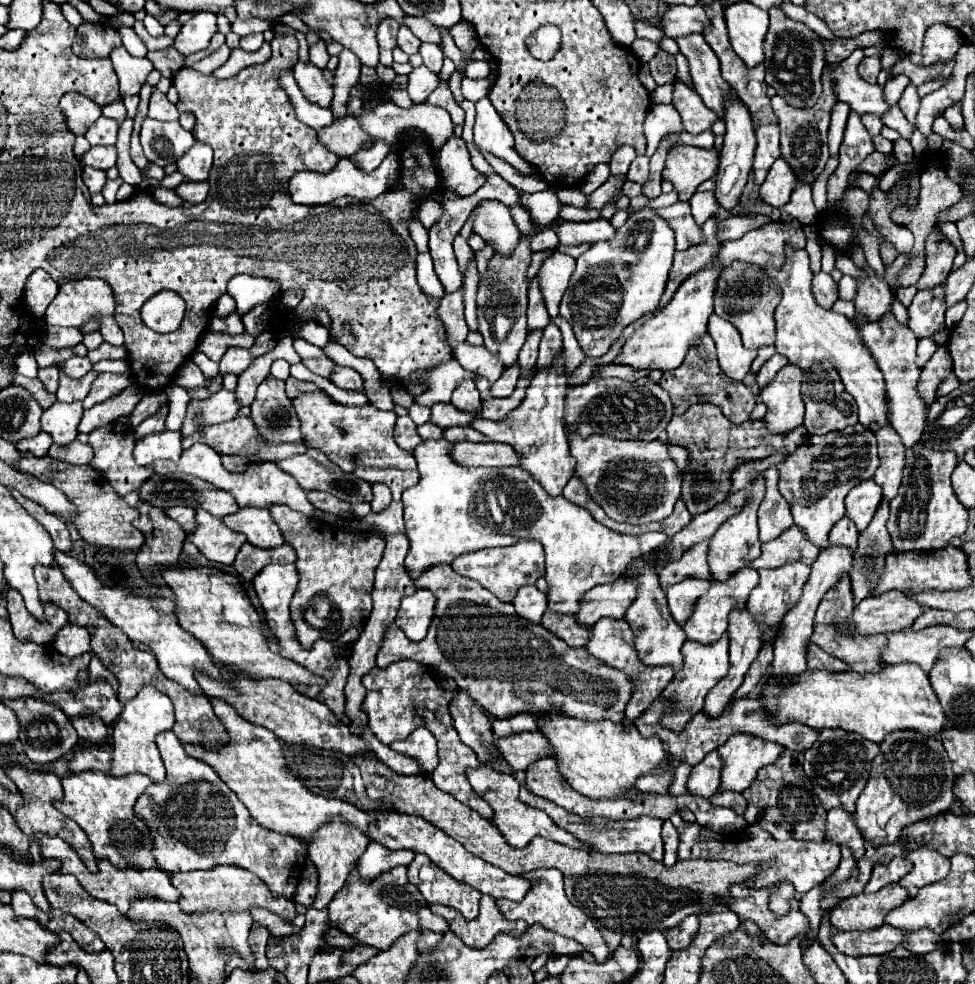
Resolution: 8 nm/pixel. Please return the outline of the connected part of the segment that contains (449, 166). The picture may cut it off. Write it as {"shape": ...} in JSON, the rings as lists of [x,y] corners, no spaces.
{"shape":[[[450,137],[444,143],[436,155],[436,165],[444,185],[462,197],[472,195],[484,185],[484,175],[472,167],[466,143],[460,137]]]}

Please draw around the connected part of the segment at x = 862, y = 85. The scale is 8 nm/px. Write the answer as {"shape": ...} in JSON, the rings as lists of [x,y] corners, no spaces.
{"shape":[[[858,47],[848,59],[842,61],[842,73],[834,77],[838,81],[838,99],[848,103],[856,113],[872,113],[882,117],[890,105],[884,99],[884,91],[878,85],[870,85],[858,77],[856,69],[864,59],[864,49]]]}

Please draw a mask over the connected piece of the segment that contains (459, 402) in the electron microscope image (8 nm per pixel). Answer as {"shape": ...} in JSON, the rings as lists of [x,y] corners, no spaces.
{"shape":[[[464,379],[462,383],[456,385],[452,393],[452,405],[462,411],[470,411],[470,409],[480,411],[480,393],[476,389],[474,379]]]}

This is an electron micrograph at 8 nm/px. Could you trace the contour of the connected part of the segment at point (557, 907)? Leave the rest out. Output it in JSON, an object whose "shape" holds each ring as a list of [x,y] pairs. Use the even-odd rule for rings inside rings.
{"shape":[[[538,869],[528,873],[534,879],[534,889],[530,889],[530,893],[520,901],[506,901],[506,899],[498,899],[498,909],[502,911],[502,915],[510,921],[516,919],[524,919],[528,925],[542,925],[554,933],[560,933],[564,937],[570,937],[574,941],[578,941],[588,953],[594,955],[596,963],[606,963],[608,957],[612,955],[604,935],[600,933],[600,929],[592,923],[592,919],[578,909],[576,905],[572,905],[564,893],[564,875],[558,869]]]}

